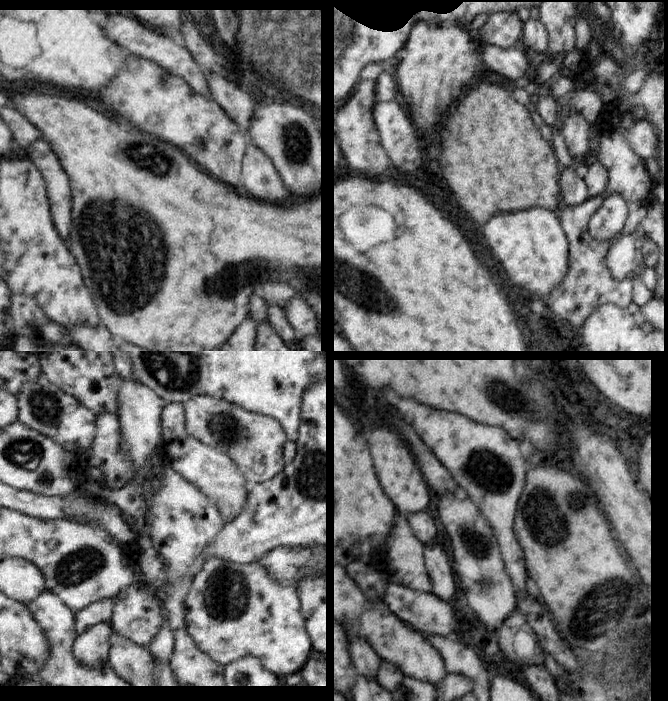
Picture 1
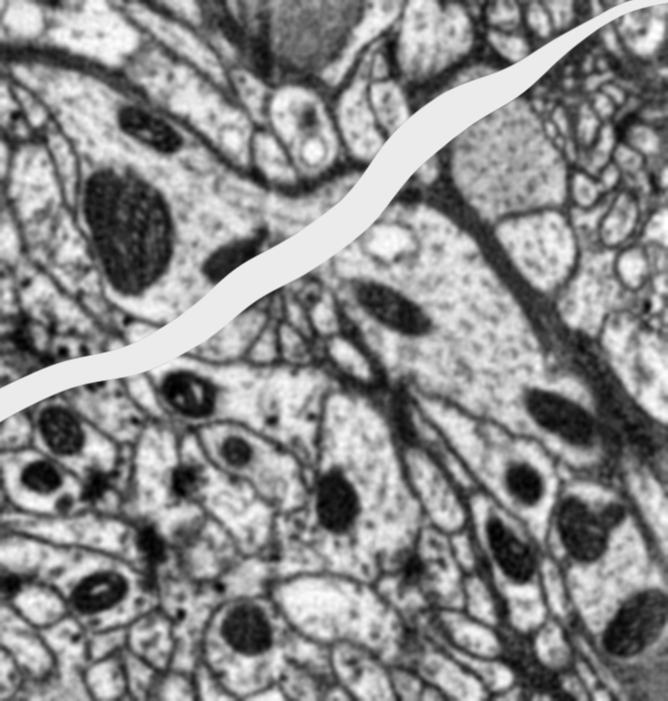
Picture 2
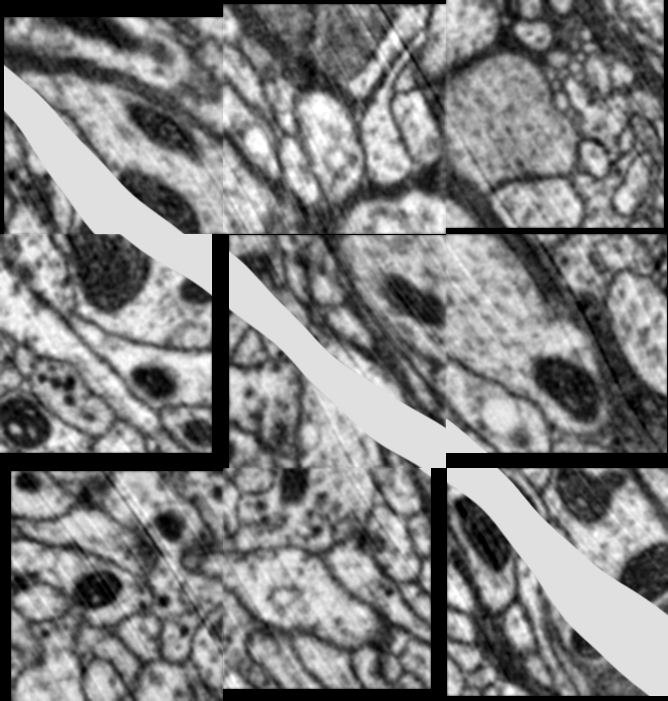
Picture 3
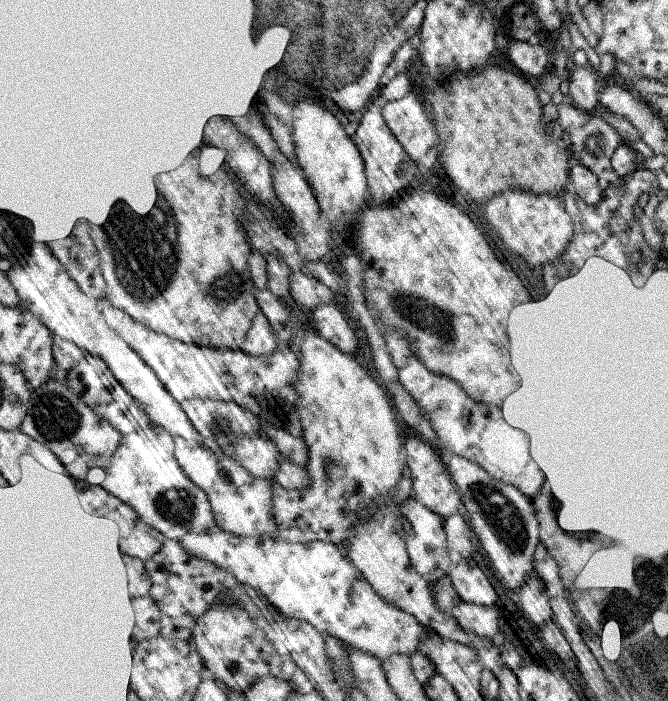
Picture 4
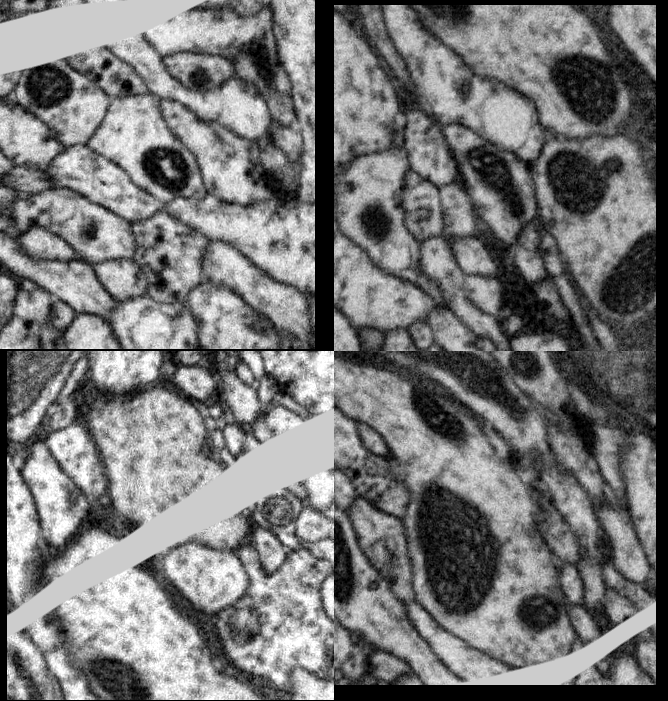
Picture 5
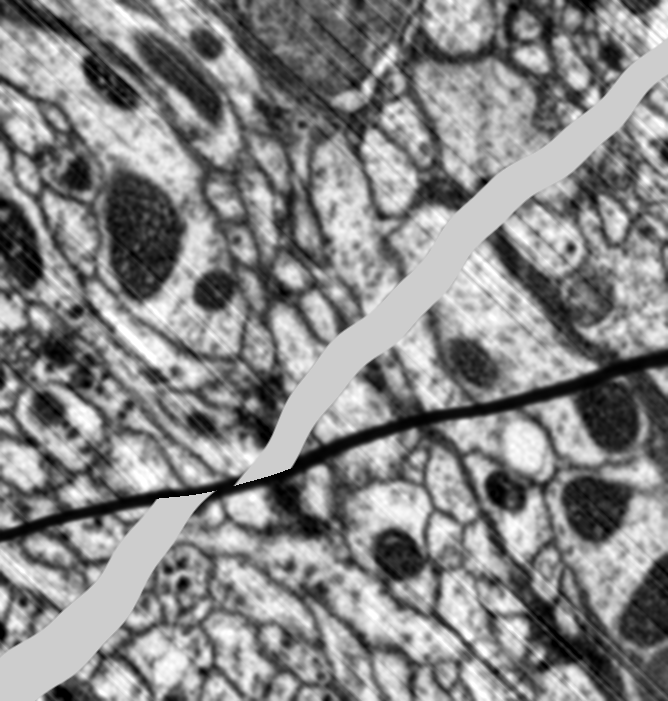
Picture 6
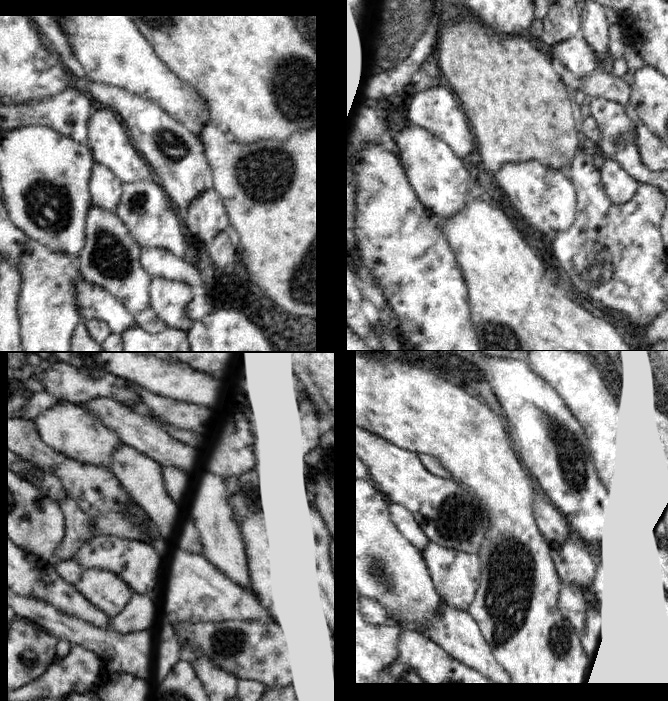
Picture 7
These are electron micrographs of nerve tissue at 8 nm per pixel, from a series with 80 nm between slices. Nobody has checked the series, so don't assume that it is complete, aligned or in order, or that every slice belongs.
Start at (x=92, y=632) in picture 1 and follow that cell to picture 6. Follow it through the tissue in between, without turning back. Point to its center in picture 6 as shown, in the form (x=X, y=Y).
(x=126, y=697)

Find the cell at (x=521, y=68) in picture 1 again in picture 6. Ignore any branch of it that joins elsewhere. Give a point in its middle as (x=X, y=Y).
(x=534, y=57)

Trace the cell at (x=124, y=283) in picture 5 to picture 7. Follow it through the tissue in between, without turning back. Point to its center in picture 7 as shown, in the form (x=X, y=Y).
(x=140, y=612)

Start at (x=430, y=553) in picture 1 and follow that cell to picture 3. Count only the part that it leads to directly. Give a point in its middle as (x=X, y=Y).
(x=452, y=587)

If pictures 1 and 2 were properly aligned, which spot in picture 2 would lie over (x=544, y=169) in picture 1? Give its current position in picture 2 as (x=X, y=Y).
(x=553, y=175)

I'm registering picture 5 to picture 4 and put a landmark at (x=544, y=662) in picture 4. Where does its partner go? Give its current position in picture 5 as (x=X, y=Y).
(x=539, y=333)

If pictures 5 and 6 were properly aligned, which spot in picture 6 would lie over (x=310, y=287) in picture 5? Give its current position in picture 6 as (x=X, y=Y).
(x=327, y=614)

